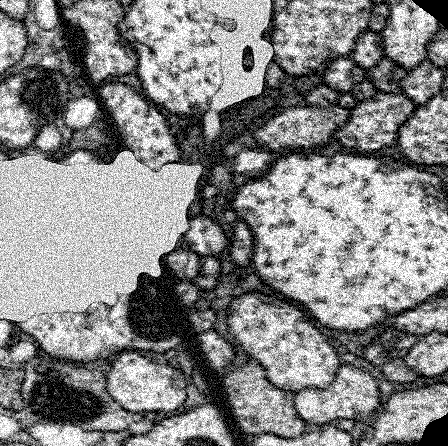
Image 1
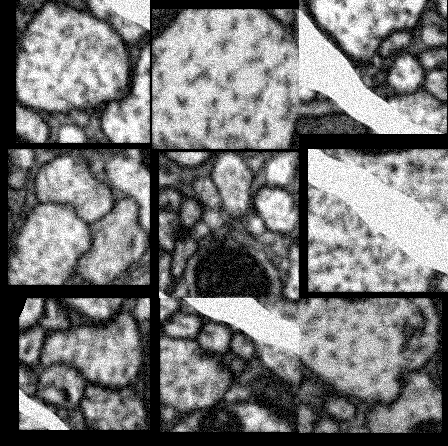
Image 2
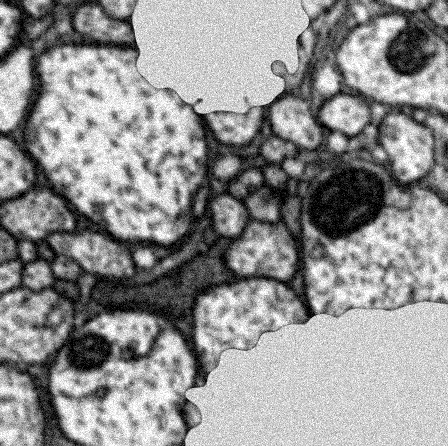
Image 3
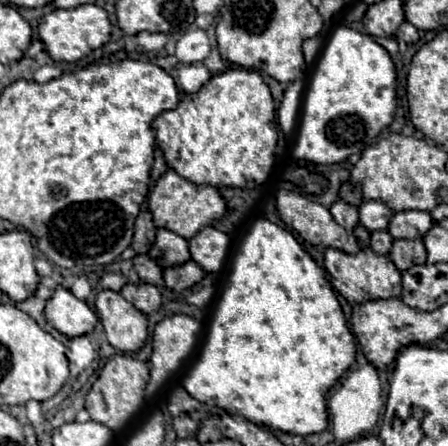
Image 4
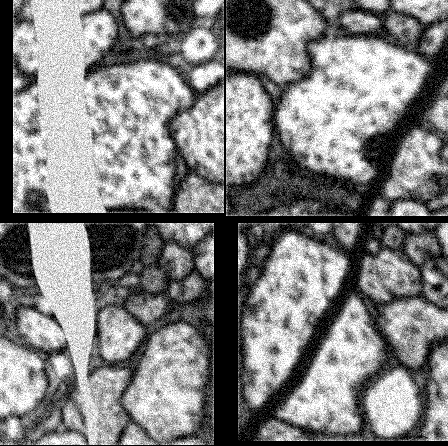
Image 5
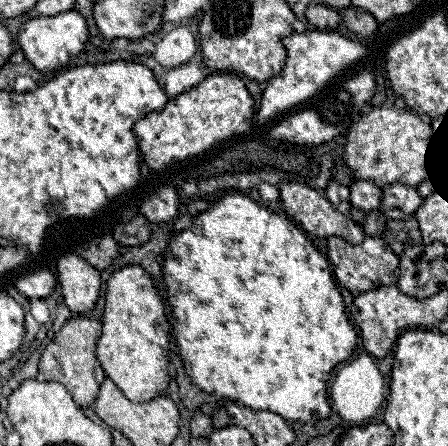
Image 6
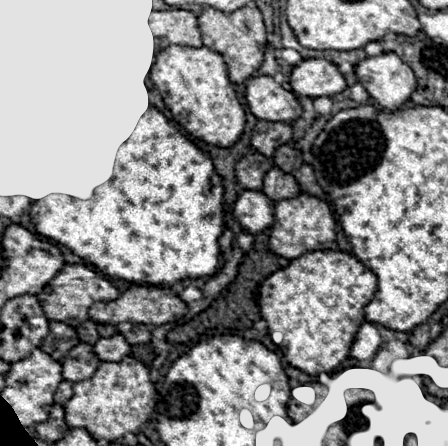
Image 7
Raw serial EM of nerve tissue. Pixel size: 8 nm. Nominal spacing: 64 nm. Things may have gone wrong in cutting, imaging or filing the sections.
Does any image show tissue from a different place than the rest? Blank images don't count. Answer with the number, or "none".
none

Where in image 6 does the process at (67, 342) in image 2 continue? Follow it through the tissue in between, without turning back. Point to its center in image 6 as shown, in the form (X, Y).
(383, 312)

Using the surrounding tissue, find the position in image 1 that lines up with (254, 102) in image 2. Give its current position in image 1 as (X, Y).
(334, 267)

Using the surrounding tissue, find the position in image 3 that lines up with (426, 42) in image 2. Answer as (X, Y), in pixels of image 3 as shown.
(226, 175)

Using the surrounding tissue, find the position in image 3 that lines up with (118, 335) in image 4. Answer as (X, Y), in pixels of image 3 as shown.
(296, 108)

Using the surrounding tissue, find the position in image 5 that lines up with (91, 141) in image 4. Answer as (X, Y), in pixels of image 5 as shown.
(111, 147)

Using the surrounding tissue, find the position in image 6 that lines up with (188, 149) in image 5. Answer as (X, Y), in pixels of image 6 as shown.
(153, 154)

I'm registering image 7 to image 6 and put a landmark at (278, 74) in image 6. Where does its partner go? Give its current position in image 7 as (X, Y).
(288, 403)

